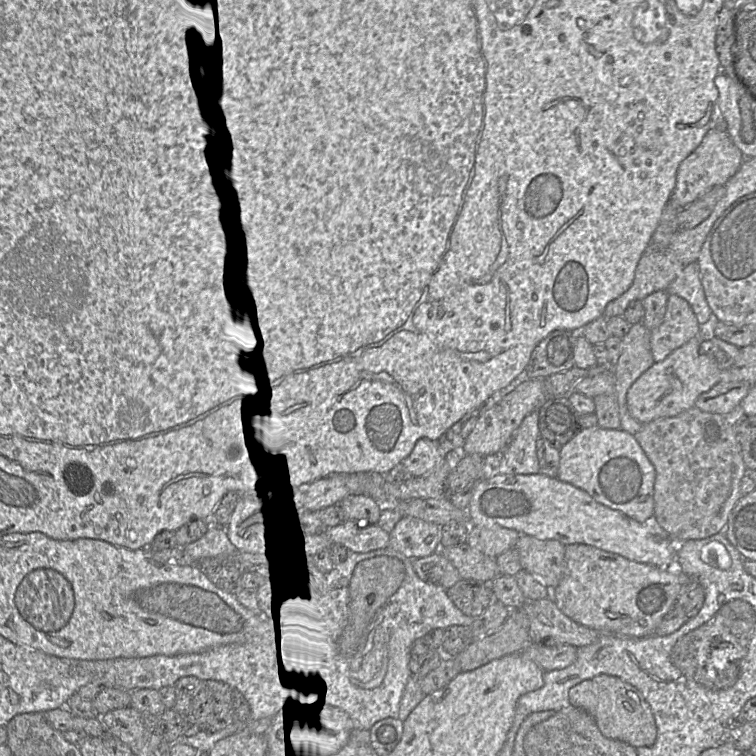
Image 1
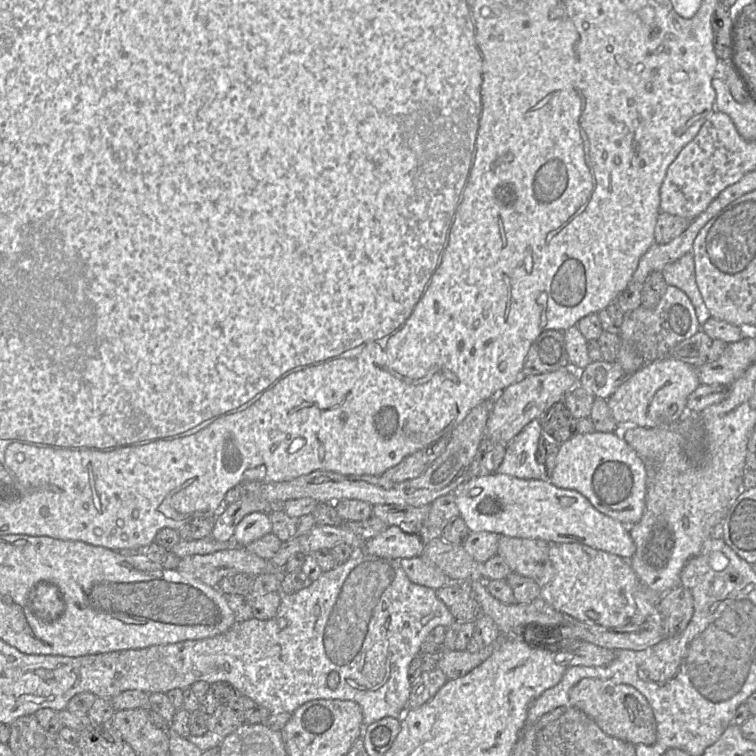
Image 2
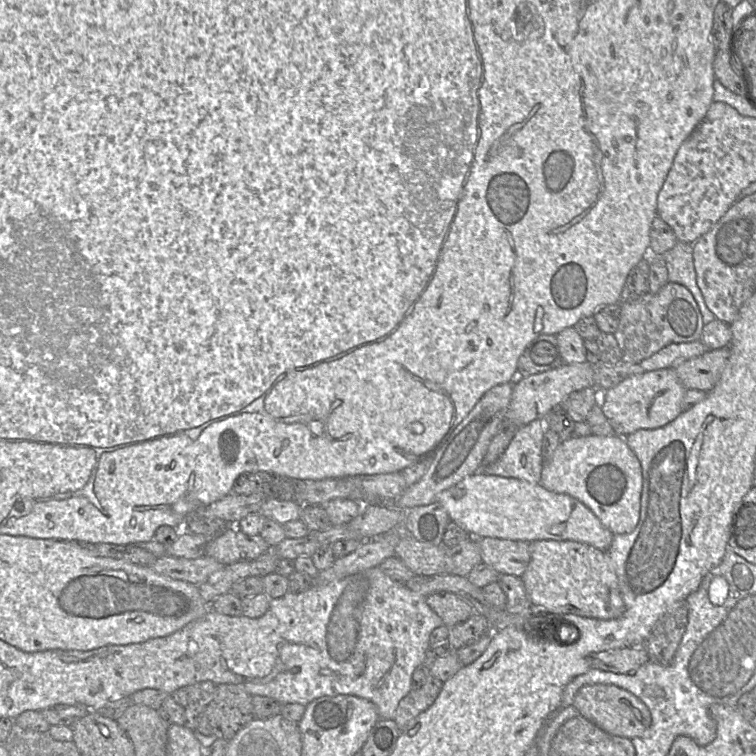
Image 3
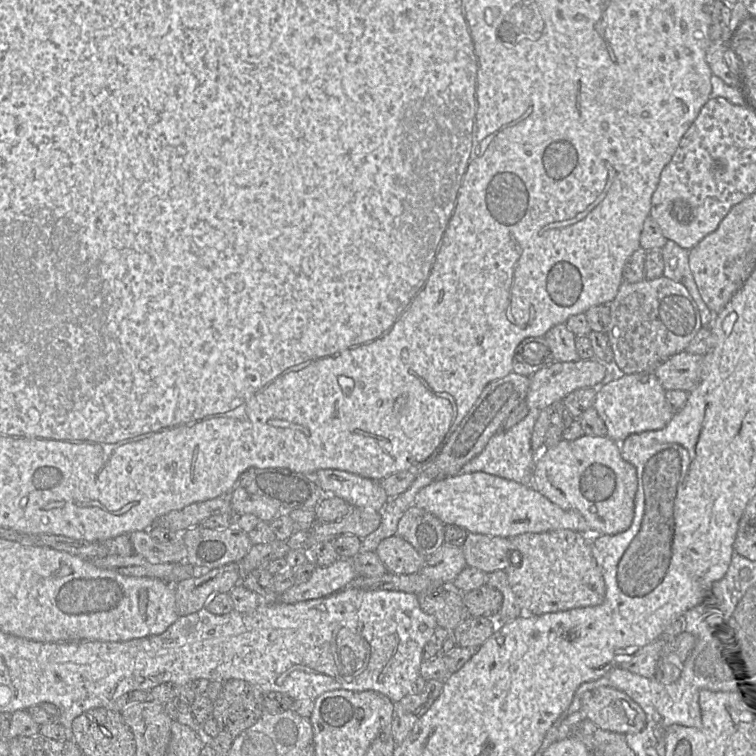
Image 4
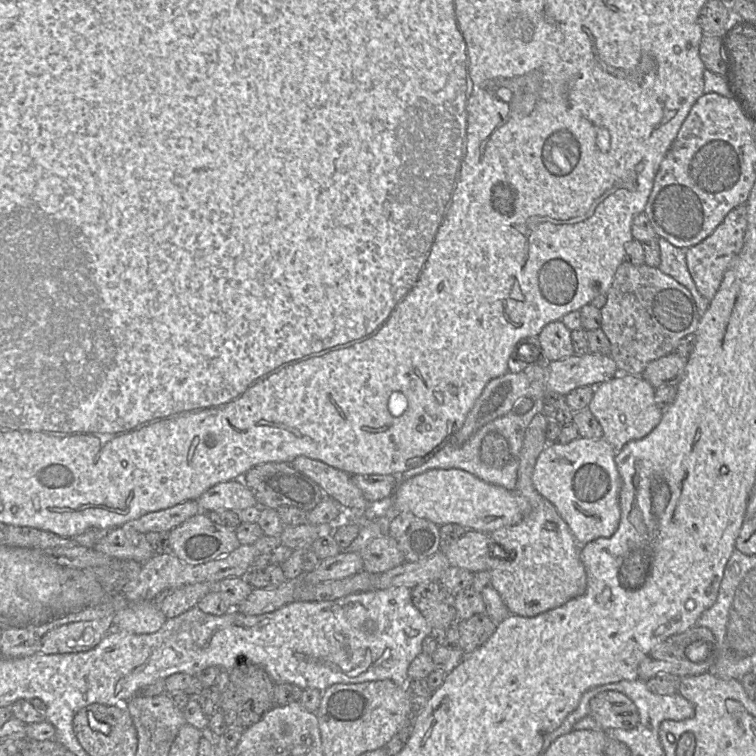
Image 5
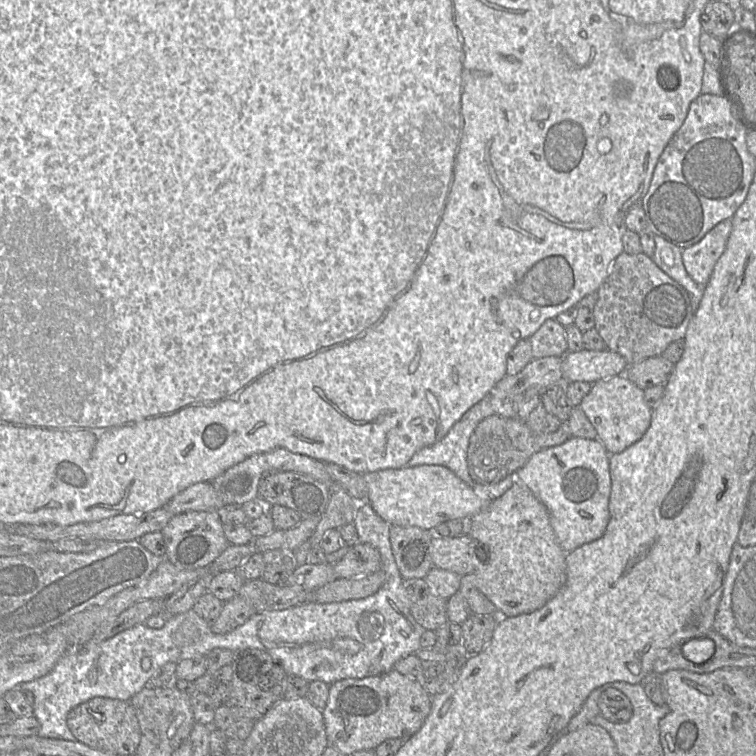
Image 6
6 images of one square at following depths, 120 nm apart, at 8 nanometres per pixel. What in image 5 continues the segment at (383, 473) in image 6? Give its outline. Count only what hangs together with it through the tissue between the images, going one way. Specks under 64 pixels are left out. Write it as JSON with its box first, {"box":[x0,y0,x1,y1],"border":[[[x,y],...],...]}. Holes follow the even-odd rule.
{"box":[392,469,529,534],"border":[[[433,469],[401,482],[392,494],[395,512],[407,512],[439,526],[459,524],[467,530],[490,534],[520,523],[529,513],[527,500],[502,487],[486,483],[462,469]]]}

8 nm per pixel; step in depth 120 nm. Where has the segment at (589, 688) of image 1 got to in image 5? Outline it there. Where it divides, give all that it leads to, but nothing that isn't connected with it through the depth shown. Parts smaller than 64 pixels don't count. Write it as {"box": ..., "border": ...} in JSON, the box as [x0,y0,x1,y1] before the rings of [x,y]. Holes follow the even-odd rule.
{"box":[589,690,640,729],"border":[[[608,690],[598,693],[590,700],[589,715],[602,729],[635,728],[640,716],[634,702],[625,694]]]}

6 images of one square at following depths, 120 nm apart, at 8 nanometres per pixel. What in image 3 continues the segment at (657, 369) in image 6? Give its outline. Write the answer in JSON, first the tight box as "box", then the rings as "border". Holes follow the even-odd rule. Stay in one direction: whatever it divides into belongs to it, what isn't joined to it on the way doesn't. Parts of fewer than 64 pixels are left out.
{"box":[675,347,729,391],"border":[[[728,347],[708,350],[701,356],[681,363],[675,372],[686,389],[710,391],[718,381],[729,355]]]}

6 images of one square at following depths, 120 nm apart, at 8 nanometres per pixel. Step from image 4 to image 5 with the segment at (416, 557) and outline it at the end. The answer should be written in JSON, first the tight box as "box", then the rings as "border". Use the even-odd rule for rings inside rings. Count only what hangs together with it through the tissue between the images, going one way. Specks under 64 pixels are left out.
{"box":[359,535,406,574],"border":[[[384,535],[372,540],[359,554],[363,560],[363,570],[380,574],[406,562],[396,540]]]}

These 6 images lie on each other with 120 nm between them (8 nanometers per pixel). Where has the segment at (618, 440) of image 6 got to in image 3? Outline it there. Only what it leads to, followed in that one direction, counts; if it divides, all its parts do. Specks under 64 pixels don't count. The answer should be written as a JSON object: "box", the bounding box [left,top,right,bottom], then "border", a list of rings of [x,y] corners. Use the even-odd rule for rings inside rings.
{"box":[600,369,686,437],"border":[[[659,369],[626,378],[615,387],[600,393],[600,405],[614,435],[627,437],[638,430],[658,429],[675,420],[682,413],[686,390],[675,369]]]}

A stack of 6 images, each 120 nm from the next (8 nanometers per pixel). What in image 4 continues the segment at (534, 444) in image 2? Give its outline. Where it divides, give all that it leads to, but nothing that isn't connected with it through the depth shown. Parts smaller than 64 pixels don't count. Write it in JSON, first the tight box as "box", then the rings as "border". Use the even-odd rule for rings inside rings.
{"box":[461,411,540,486],"border":[[[530,411],[518,424],[508,430],[501,430],[487,443],[484,450],[461,470],[461,473],[485,472],[522,485],[533,486],[533,474],[538,455],[531,448],[531,437],[540,411]]]}

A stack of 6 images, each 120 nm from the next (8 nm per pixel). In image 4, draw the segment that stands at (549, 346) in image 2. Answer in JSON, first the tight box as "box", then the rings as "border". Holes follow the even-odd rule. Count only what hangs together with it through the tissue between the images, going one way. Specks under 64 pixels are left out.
{"box":[512,337,555,377],"border":[[[545,337],[527,338],[517,347],[512,367],[515,374],[531,377],[555,362]]]}

